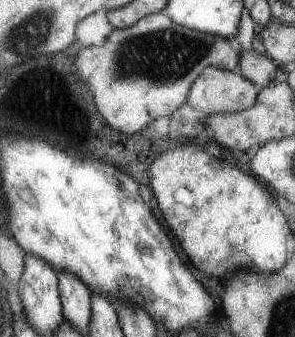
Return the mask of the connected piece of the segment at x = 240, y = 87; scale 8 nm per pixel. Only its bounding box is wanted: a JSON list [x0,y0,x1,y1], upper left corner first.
[185,66,256,116]

